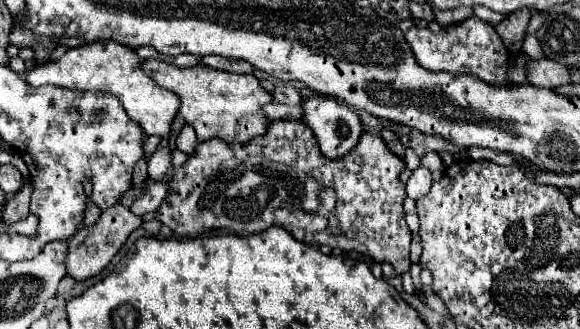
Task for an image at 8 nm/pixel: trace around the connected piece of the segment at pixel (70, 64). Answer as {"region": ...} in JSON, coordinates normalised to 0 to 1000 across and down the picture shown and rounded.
{"region":[[[164,125],[143,143],[126,143],[102,185],[60,198],[60,210],[47,216],[47,252],[53,264],[88,252],[126,277],[157,283],[188,277],[212,313],[219,350],[247,386],[250,410],[274,410],[284,422],[291,416],[295,380],[309,343],[309,295],[298,277],[274,264],[260,234],[243,216],[243,179],[229,143],[198,125]]]}

